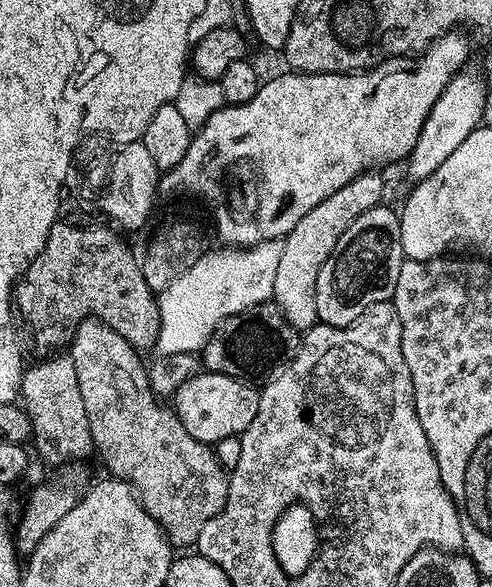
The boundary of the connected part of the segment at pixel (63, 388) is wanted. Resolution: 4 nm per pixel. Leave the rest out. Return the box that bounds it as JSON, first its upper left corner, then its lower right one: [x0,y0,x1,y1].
[20,353,95,465]

